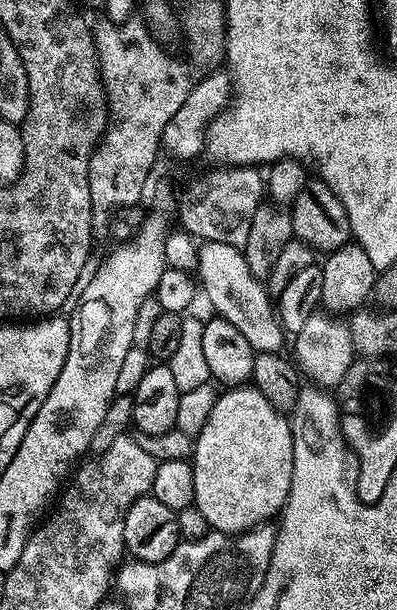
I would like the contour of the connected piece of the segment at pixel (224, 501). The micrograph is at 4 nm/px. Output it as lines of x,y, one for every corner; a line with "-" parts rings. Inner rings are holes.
230,387
218,395
207,422
203,422
203,430
195,437
191,463
195,474
193,502
196,511
201,511
202,518
209,523
208,527
214,532
246,532
258,524
272,521
285,507
291,490
293,425
267,402
267,398
263,398
258,388

